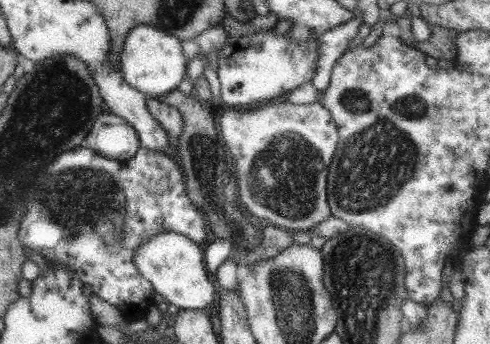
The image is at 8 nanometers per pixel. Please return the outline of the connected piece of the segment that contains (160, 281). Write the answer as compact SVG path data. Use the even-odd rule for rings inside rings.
M160 231L148 236L135 248L133 263L140 276L151 284L153 292L178 310L203 309L214 298L214 286L208 280L202 250L177 232Z

